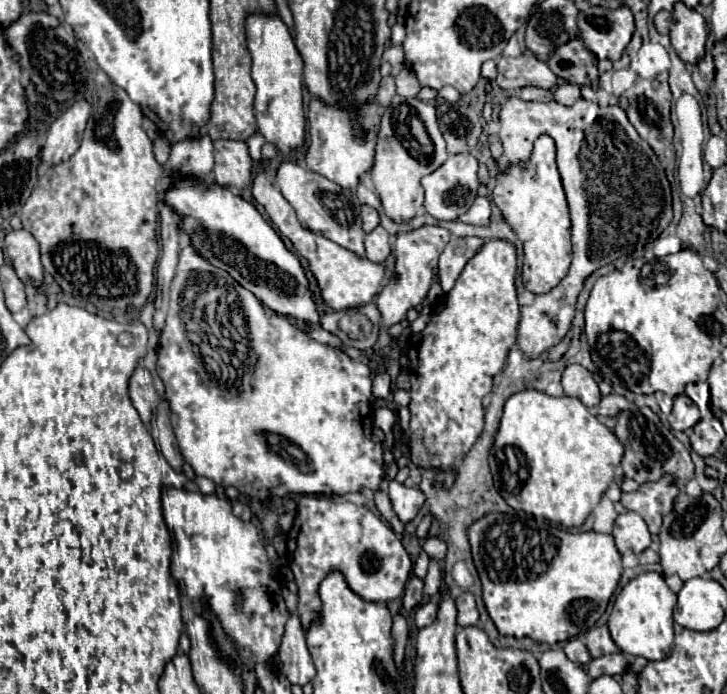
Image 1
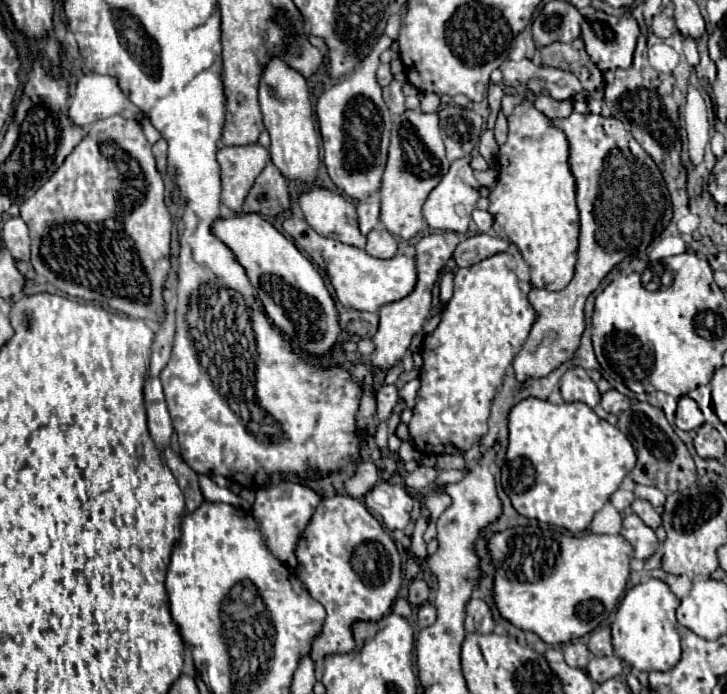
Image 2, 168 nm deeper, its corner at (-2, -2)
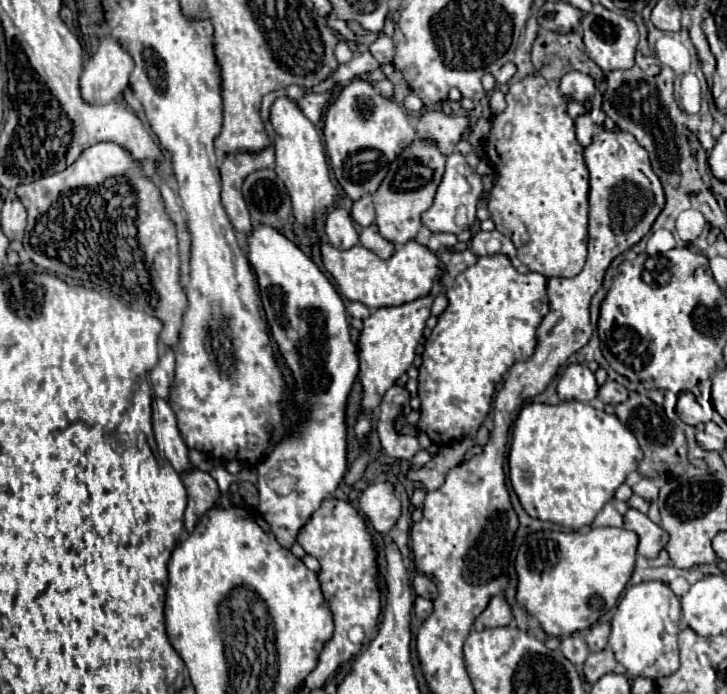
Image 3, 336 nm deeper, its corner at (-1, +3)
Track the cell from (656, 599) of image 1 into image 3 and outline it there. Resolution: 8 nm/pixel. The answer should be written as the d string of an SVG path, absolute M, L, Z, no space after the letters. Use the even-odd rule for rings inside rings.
M652 580L640 582L626 590L612 618L612 632L608 646L614 650L616 660L632 676L662 678L678 670L678 620L682 616L680 600L668 584Z

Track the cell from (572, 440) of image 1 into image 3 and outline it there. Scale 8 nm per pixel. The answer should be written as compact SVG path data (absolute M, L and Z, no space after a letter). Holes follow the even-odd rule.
M578 400L556 406L532 402L520 410L514 422L508 454L510 484L532 518L580 530L592 524L640 460L642 450L634 434L616 416Z

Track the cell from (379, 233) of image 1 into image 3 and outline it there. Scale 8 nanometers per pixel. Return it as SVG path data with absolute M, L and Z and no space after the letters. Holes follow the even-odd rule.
M372 224L368 228L364 228L360 232L360 244L364 248L368 248L370 252L374 252L376 256L380 258L390 258L394 254L394 244L388 242L380 232L378 232L378 226Z

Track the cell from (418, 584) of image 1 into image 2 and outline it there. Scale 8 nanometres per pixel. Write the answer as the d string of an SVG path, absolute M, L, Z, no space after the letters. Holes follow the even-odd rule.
M413 579L409 585L409 603L423 605L429 601L429 585L423 579Z

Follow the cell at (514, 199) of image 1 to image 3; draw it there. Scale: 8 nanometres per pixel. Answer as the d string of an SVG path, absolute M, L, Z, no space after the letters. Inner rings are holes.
M526 76L506 92L506 110L492 120L490 136L482 142L490 164L496 170L496 182L488 200L488 212L498 232L512 238L518 260L532 272L546 278L576 276L586 262L588 242L588 170L582 158L582 146L574 134L574 122L566 112L558 80Z

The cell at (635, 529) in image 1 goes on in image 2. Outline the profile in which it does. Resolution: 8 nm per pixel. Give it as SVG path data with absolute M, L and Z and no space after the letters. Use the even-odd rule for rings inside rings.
M631 513L623 519L621 535L633 545L633 557L637 557L637 559L649 559L659 549L655 531L651 527L647 527L635 513Z

